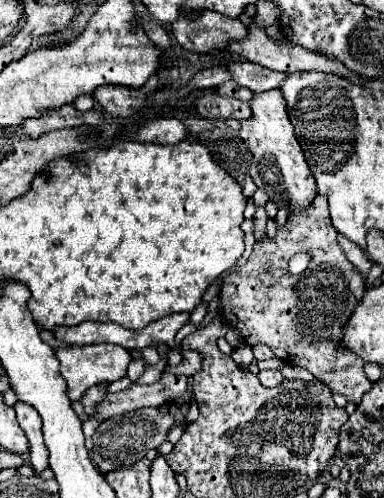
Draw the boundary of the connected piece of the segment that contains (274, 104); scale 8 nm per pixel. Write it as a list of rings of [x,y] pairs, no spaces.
[[[269,90],[255,94],[251,100],[253,116],[249,120],[241,120],[239,136],[253,152],[251,160],[251,176],[259,188],[263,188],[277,206],[291,206],[289,212],[297,212],[303,206],[309,206],[313,196],[317,194],[315,178],[305,164],[301,146],[293,134],[293,124],[287,114],[287,104],[281,90]]]

